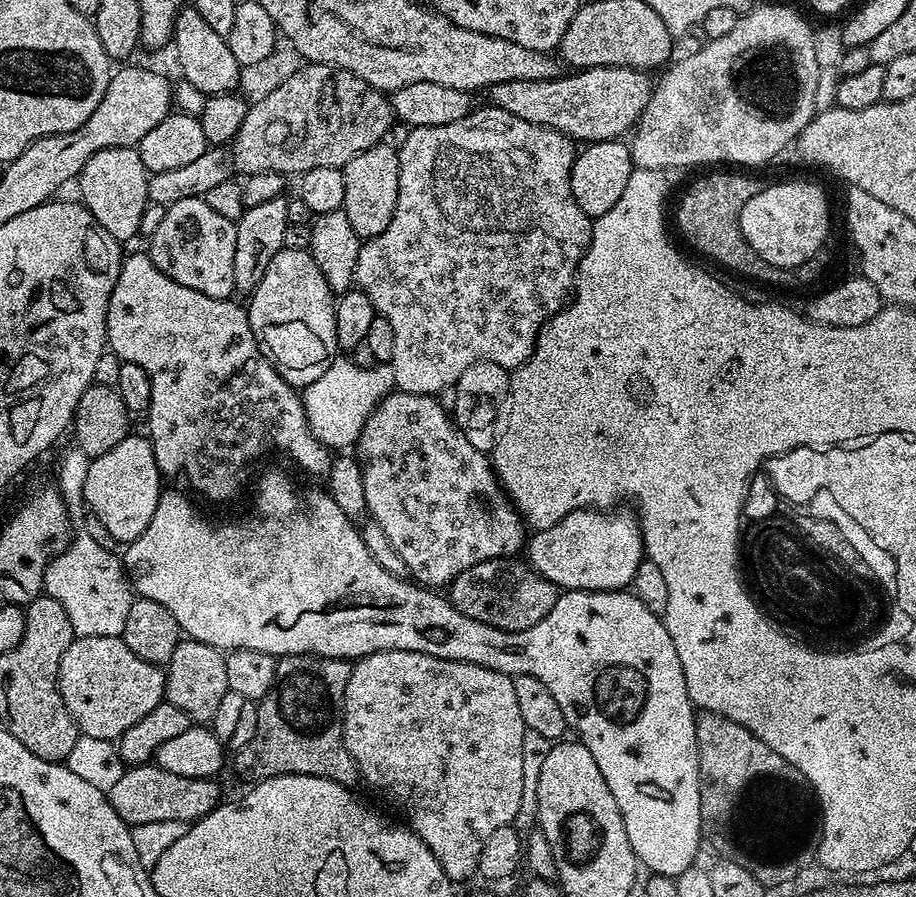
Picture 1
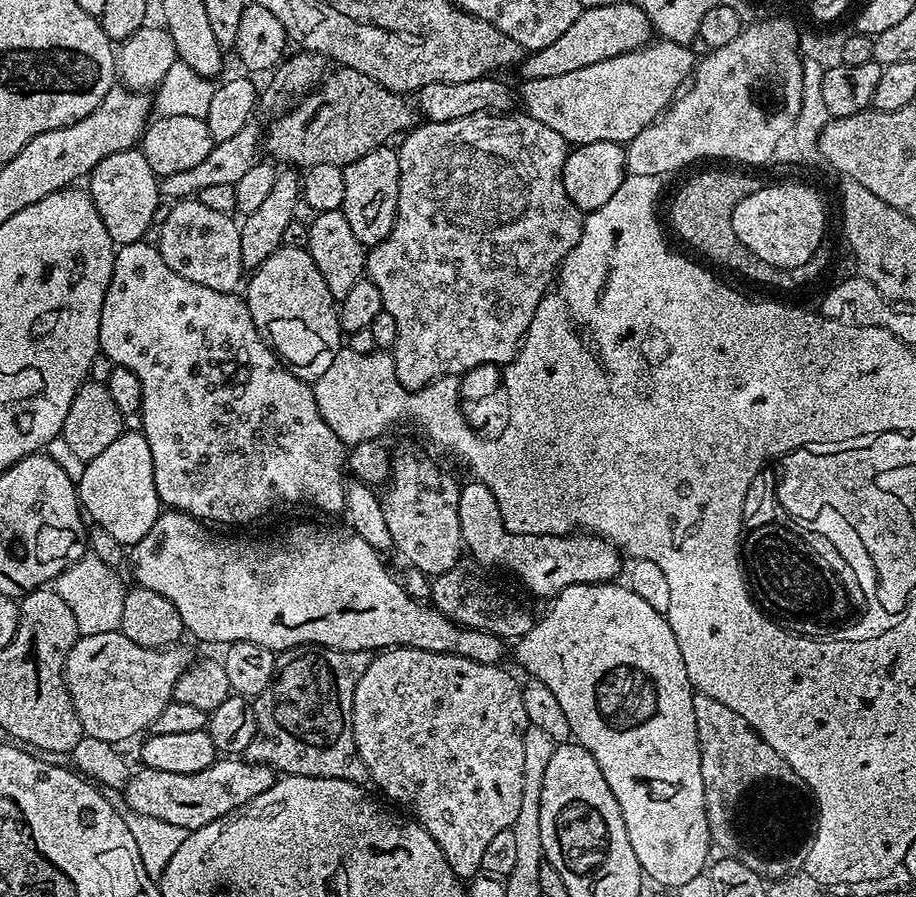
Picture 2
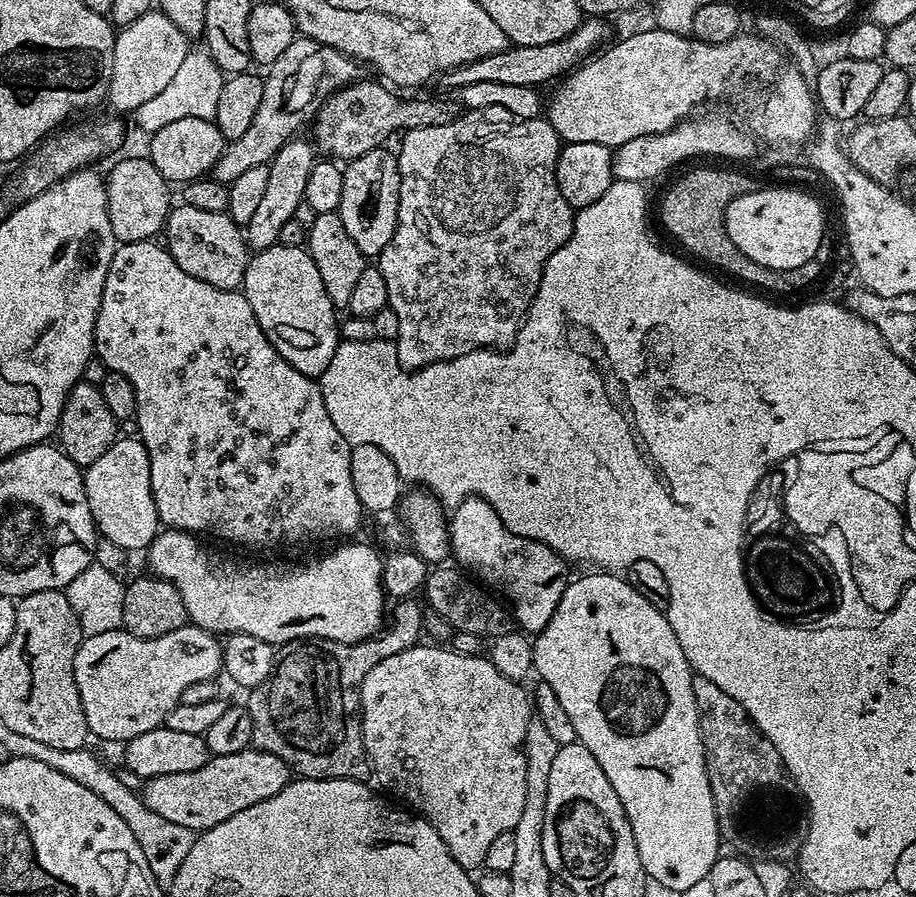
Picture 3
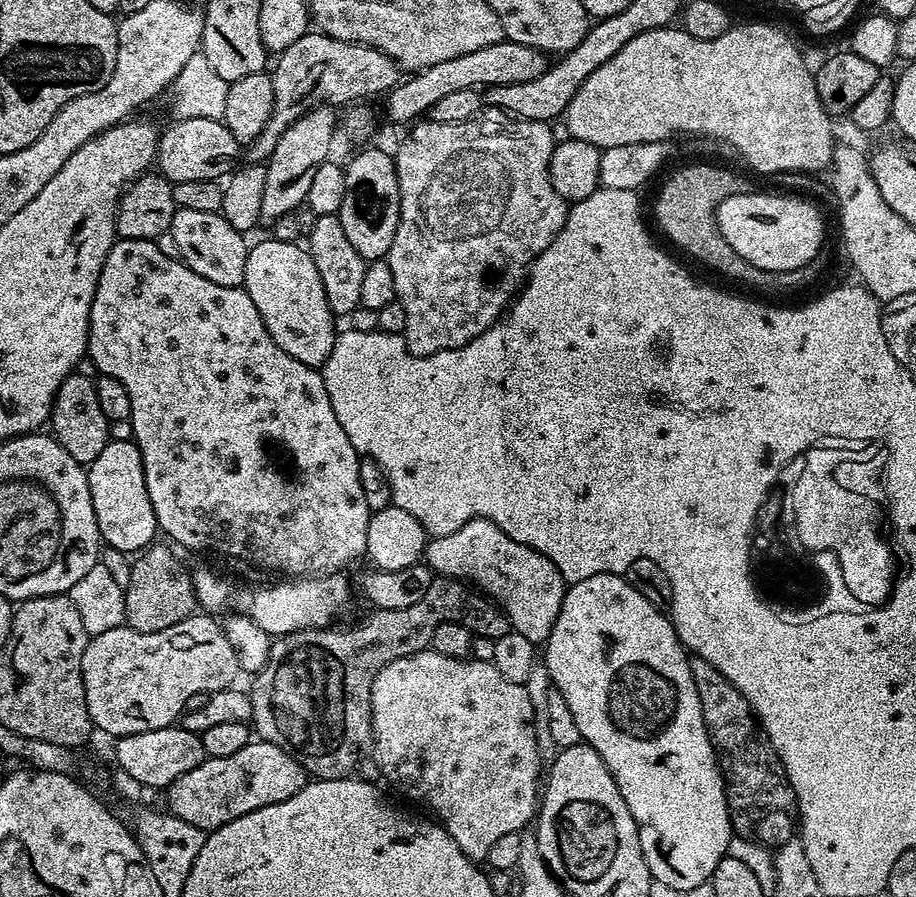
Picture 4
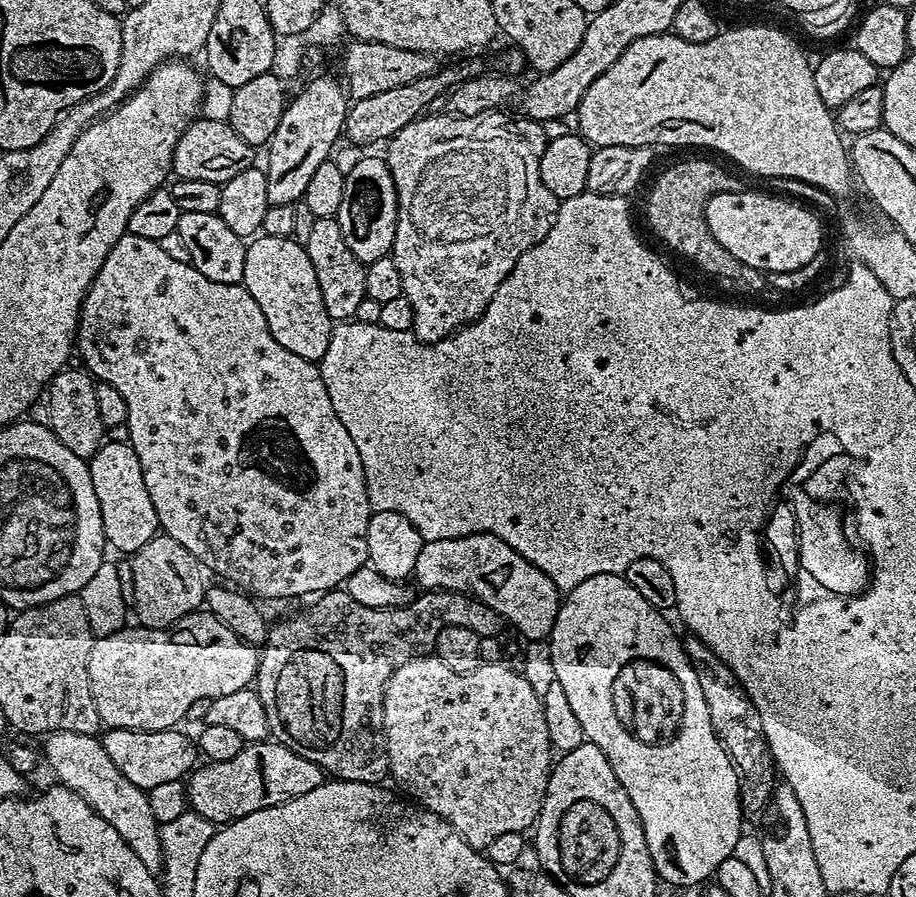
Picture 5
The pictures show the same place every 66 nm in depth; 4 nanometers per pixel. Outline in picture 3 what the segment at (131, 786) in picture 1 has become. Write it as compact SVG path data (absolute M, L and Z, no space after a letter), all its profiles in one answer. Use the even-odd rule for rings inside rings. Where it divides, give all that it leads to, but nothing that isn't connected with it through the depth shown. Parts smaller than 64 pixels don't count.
M249 746L238 754L212 756L202 766L198 766L198 770L190 770L186 774L162 774L145 780L142 784L142 795L144 804L150 806L154 814L159 814L178 826L186 826L190 831L199 834L205 828L218 826L218 822L226 822L226 818L234 818L234 814L239 814L250 806L258 806L258 802L266 802L266 798L274 798L278 790L288 785L289 779L290 770L286 762L282 762L282 758L277 758L275 754L266 754L266 750Z

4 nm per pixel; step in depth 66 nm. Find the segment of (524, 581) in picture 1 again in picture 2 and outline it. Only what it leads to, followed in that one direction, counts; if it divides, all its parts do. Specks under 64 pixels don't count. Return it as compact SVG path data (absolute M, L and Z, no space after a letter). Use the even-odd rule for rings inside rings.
M457 566L438 574L431 581L431 603L446 618L462 628L474 628L499 636L501 641L515 642L525 636L535 626L537 617L524 604L519 604L512 596L507 596L496 584L491 584L484 576L471 572L465 566Z

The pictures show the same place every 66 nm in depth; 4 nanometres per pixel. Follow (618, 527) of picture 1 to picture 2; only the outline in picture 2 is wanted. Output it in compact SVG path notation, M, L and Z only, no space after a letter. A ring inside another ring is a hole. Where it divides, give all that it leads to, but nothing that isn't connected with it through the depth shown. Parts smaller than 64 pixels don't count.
M471 482L472 484L464 484L460 489L460 497L458 498L458 522L460 523L460 538L463 544L463 547L466 549L467 555L468 552L477 560L480 564L485 564L486 567L492 568L497 564L500 568L505 568L508 572L513 572L530 591L533 592L536 596L545 596L545 598L551 598L556 595L556 593L561 592L566 586L574 586L575 584L607 584L609 582L615 581L616 576L621 575L622 564L620 568L620 560L622 561L621 553L618 551L615 544L608 543L607 539L602 536L595 534L569 534L566 536L517 536L515 534L509 535L507 538L508 544L504 544L504 536L506 537L506 529L504 527L504 521L500 518L500 512L496 508L496 499L494 498L491 491L485 484L479 482Z

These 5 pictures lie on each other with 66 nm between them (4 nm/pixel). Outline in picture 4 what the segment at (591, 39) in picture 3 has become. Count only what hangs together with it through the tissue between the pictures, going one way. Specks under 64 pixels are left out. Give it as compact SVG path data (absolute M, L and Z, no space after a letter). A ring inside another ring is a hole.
M505 38L494 42L494 46L474 50L471 54L461 54L446 62L434 62L434 66L401 79L387 93L383 101L384 108L394 123L408 126L417 118L423 117L440 99L446 98L446 94L454 94L457 90L487 90L494 86L510 86L514 82L530 82L533 78L538 78L538 74L545 72L549 63L549 57L542 50L534 46L522 46L522 42Z

